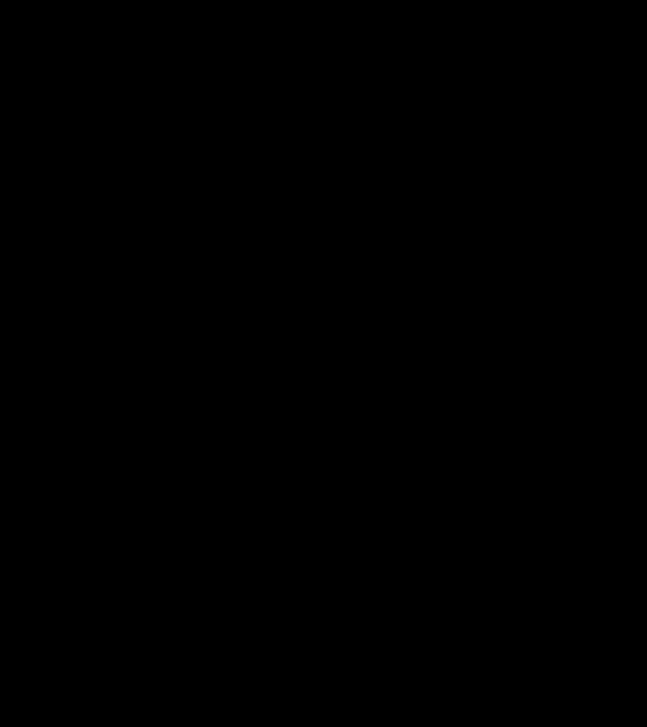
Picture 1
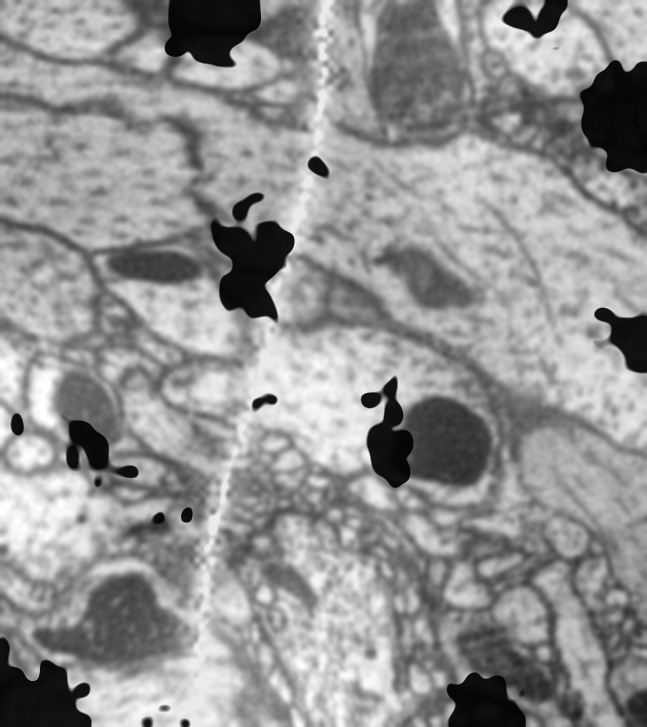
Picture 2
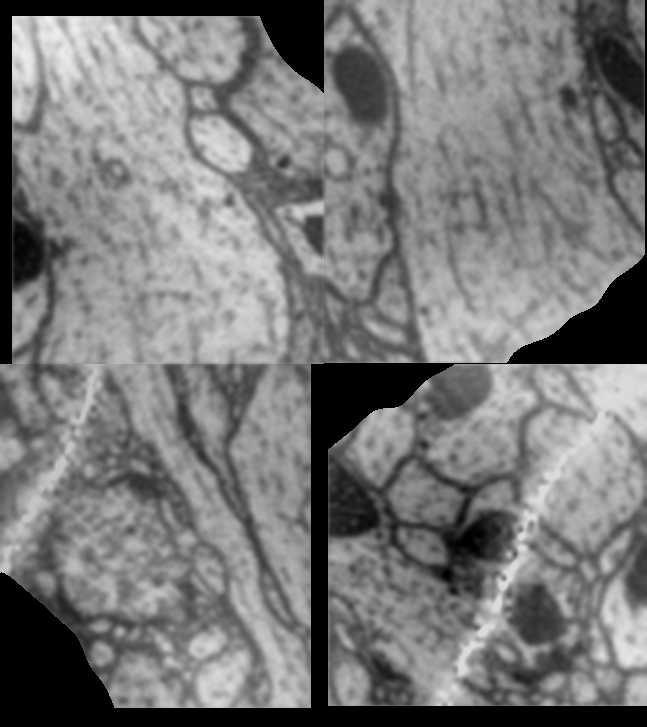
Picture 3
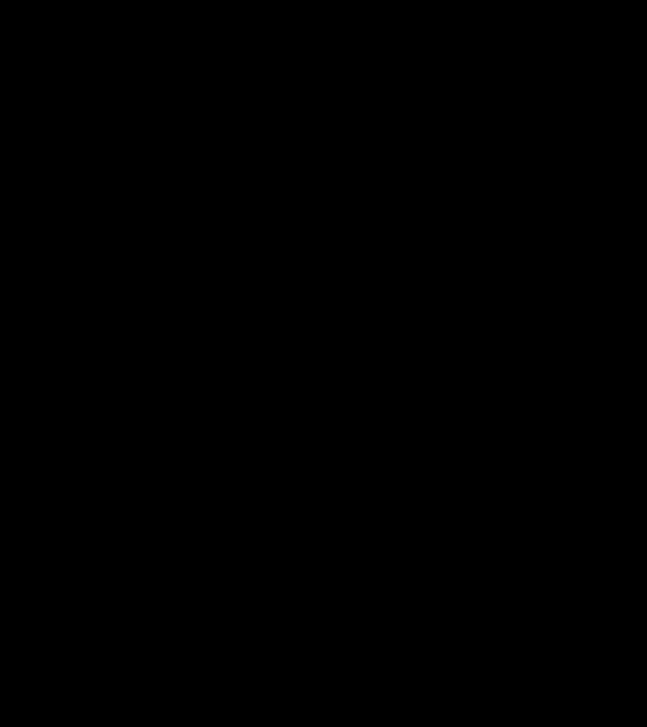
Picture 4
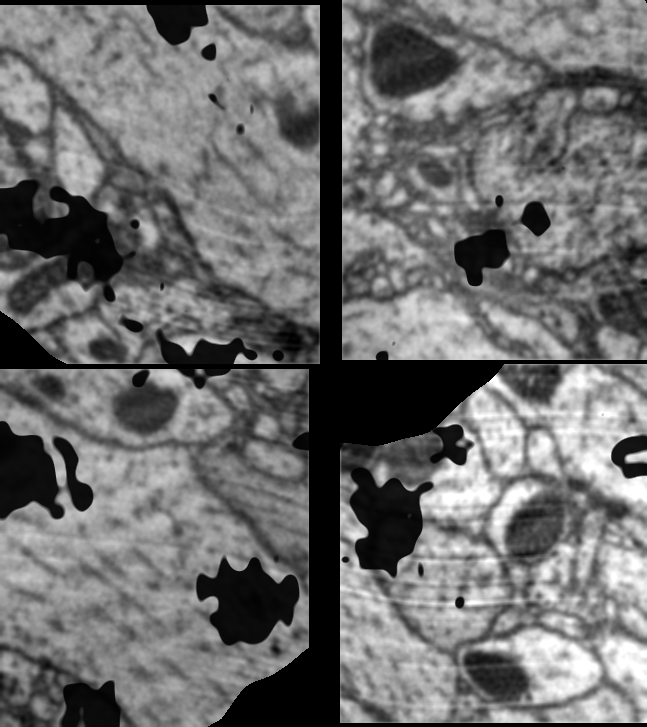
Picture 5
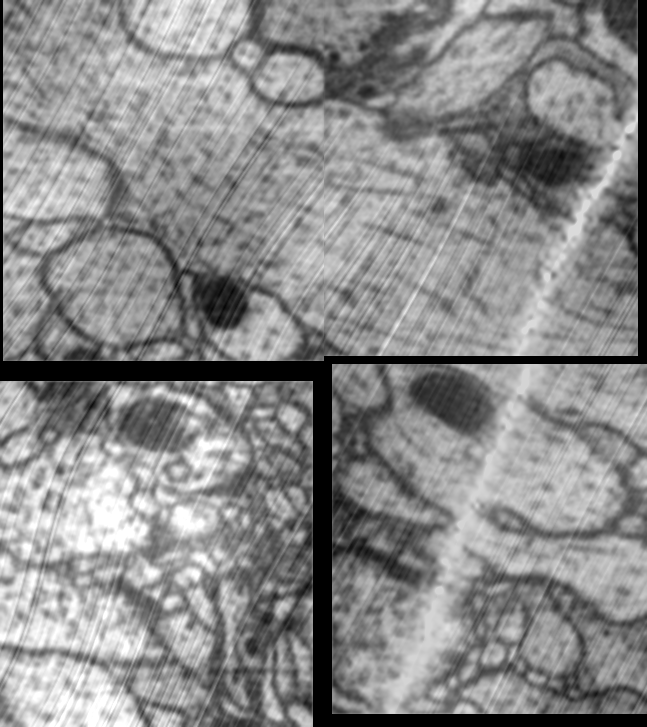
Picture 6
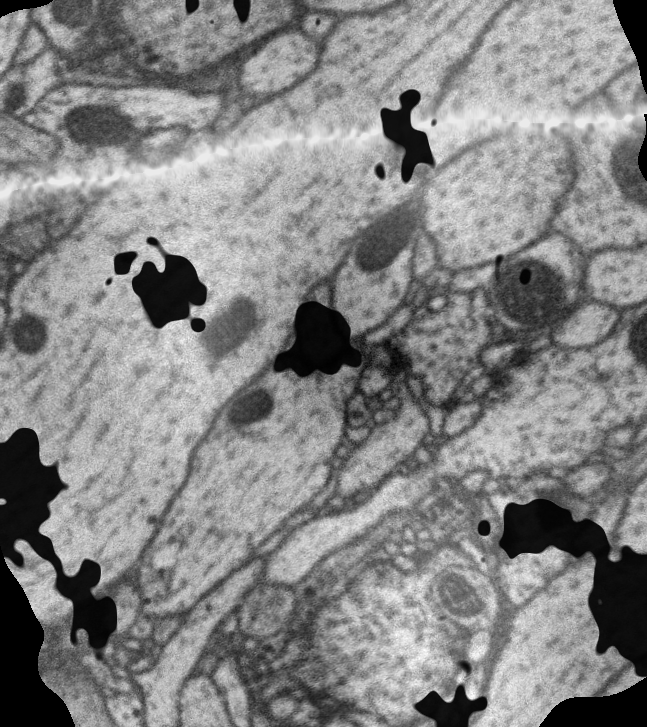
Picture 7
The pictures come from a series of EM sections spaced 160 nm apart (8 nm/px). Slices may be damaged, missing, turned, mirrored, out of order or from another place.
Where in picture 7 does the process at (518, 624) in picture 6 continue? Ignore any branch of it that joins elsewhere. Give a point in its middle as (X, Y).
(225, 674)

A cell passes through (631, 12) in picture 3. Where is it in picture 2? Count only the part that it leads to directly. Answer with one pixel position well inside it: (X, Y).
(563, 52)

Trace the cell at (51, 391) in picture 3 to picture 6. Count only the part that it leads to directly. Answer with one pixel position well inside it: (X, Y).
(197, 599)

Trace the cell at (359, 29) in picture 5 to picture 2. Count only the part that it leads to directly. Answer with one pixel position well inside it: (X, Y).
(34, 599)

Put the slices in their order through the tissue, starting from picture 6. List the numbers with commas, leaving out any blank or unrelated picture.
6, 3, 7, 5, 2

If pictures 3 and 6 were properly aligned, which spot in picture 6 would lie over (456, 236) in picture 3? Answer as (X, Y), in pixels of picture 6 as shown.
(600, 389)

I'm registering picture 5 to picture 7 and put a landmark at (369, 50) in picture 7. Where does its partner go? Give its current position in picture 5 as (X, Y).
(7, 25)

